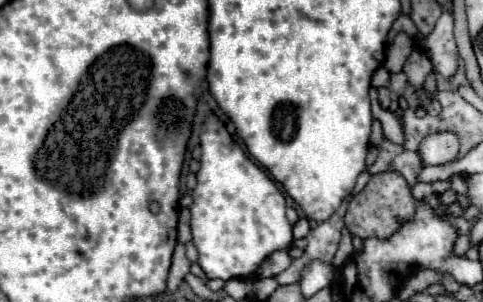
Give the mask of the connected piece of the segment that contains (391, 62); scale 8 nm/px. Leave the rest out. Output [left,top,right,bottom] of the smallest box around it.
[382,32,414,68]

